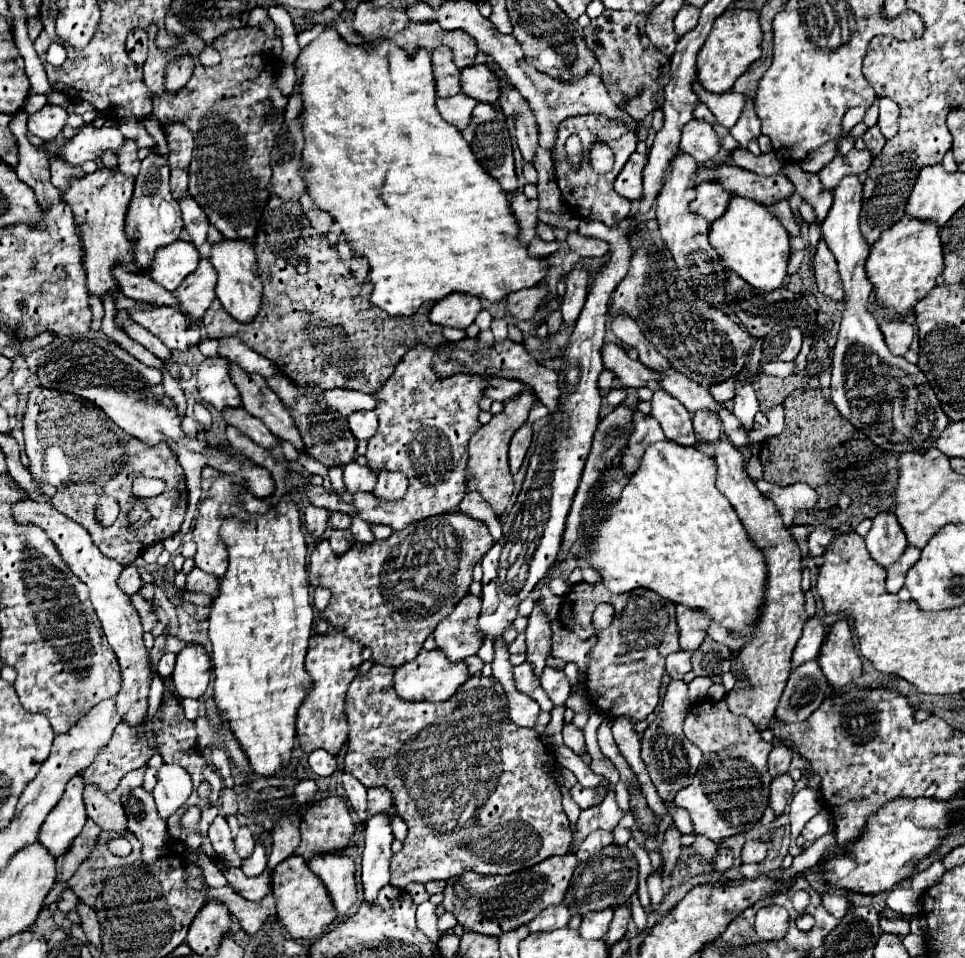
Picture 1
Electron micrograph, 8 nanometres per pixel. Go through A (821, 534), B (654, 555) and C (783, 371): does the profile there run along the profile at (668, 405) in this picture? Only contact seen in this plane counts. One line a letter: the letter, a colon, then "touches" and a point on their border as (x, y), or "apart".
A: apart
B: touches (678, 442)
C: apart

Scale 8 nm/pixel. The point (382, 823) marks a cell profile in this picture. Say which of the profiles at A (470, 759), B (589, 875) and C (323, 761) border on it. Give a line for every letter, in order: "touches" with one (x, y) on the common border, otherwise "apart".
A: touches (389, 869)
B: apart
C: apart

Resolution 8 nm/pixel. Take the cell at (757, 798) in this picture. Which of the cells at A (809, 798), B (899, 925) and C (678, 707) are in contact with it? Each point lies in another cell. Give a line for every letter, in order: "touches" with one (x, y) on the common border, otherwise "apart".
A: apart
B: apart
C: touches (695, 746)

